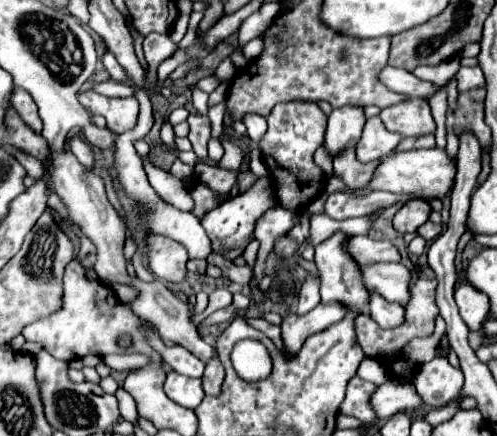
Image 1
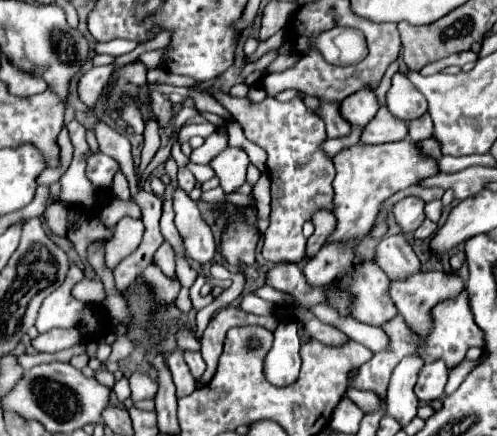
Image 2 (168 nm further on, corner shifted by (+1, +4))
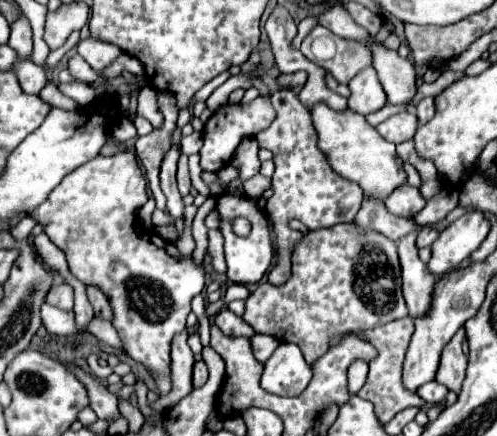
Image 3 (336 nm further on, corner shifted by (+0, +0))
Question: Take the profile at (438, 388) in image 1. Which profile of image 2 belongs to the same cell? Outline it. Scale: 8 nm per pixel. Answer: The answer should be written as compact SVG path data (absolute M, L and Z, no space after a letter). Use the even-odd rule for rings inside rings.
M436 360L432 364L424 364L422 372L418 374L416 382L416 396L422 402L434 402L444 396L444 386L448 380L448 368L442 364L442 360Z

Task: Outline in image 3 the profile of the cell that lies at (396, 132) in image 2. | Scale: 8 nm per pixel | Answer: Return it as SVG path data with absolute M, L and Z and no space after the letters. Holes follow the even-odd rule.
M399 112L399 114L387 118L385 122L381 122L377 126L377 132L393 144L401 144L415 136L417 126L419 126L419 122L413 112Z

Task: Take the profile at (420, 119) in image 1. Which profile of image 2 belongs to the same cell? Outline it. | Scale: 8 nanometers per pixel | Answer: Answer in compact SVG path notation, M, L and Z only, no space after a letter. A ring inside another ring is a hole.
M402 72L392 76L392 86L386 94L386 104L394 118L406 122L422 116L428 110L426 98L408 82Z

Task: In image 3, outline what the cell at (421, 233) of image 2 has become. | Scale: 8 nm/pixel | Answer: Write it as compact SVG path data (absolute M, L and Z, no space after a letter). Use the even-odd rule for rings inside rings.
M423 228L419 234L417 234L417 248L429 248L435 240L437 240L439 232L433 230L433 228Z

